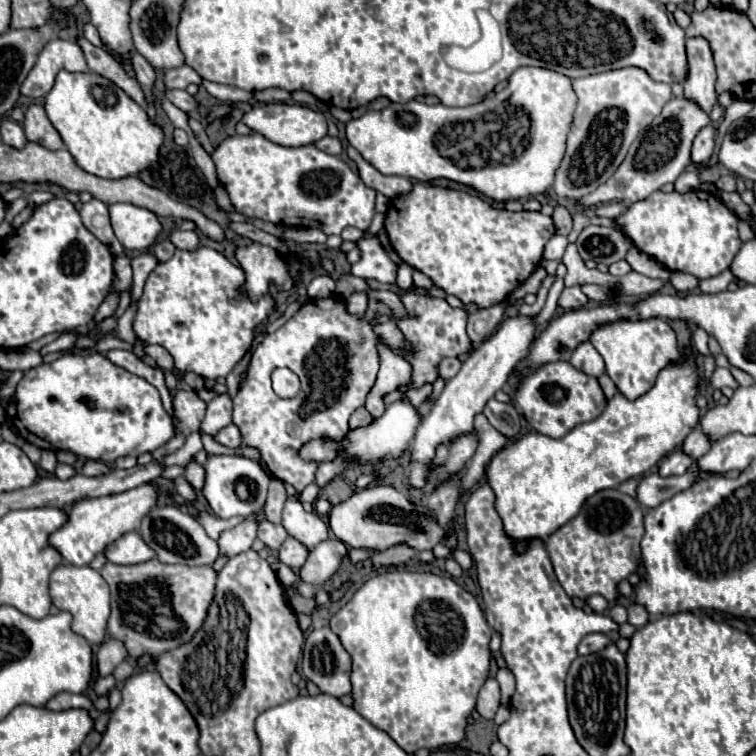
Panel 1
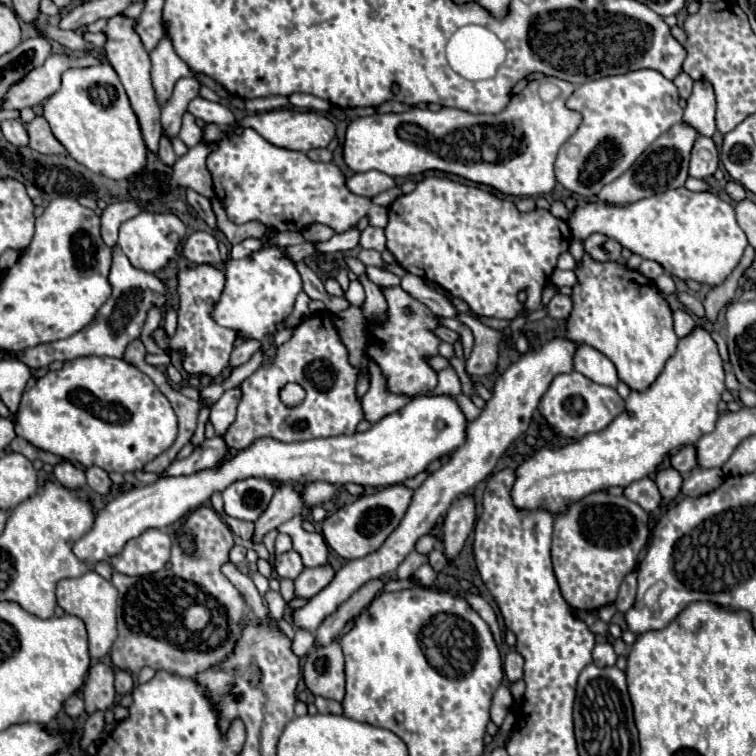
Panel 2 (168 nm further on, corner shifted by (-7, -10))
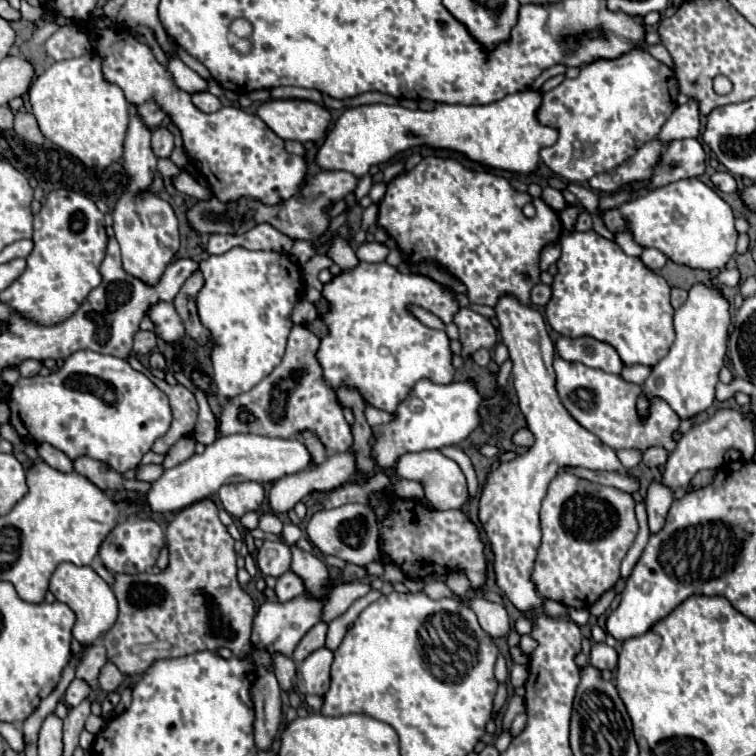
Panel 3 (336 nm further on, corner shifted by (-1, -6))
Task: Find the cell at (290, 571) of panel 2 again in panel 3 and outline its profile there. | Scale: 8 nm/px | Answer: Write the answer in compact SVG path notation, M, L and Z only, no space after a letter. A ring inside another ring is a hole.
M264 541L256 553L256 563L264 575L280 577L290 571L290 547L282 541Z

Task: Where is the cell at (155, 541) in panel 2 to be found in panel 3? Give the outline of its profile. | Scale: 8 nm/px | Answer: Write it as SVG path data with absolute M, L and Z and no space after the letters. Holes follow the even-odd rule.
M130 517L124 523L118 523L112 533L104 539L100 547L100 557L102 563L108 571L112 573L144 573L156 565L156 559L164 547L164 531L162 527L152 521L152 519L142 519L142 517Z

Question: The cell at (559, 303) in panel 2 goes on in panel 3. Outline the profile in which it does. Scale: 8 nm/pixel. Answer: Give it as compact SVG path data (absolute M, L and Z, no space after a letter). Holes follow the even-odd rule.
M538 283L534 287L534 291L532 291L532 305L544 307L550 299L552 299L552 289L548 285L544 285L544 283Z

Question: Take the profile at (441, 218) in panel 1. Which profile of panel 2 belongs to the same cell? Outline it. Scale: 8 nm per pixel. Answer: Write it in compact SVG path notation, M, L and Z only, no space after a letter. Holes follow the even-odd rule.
M424 177L424 179L416 185L416 189L414 189L412 193L400 195L400 197L390 205L390 209L388 209L388 225L386 225L384 231L386 231L386 247L388 247L390 253L396 257L398 265L402 265L408 273L414 273L414 275L418 275L418 277L422 277L422 279L426 279L426 281L438 283L438 285L444 287L448 293L452 293L452 295L464 299L476 315L486 315L486 317L496 317L496 319L508 319L508 321L516 319L516 317L522 315L522 313L534 313L534 311L538 311L538 309L544 309L544 305L542 305L542 289L544 289L544 285L548 283L552 271L556 269L556 259L558 259L558 255L564 253L564 251L568 251L570 239L572 239L572 233L570 233L568 223L562 221L562 219L556 219L550 211L546 211L546 209L534 209L534 211L522 213L522 211L516 209L516 205L514 205L512 201L508 201L508 199L498 199L498 197L496 197L494 193L490 193L490 191L484 191L484 189L480 189L480 187L474 187L474 185L464 185L464 183L454 181L454 179L450 179L450 177ZM522 289L528 293L528 297L526 297L524 303L518 301L518 293L520 293Z

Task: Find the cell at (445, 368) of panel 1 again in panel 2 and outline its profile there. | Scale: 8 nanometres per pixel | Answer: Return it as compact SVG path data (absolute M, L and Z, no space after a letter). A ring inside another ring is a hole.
M460 315L460 319L472 329L474 333L474 349L466 361L466 371L472 377L490 375L496 371L498 363L498 343L502 341L502 331L494 331L480 321L472 319L470 315Z

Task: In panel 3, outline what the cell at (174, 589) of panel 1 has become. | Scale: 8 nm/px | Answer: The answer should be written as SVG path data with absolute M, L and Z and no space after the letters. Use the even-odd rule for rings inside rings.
M204 499L182 509L166 527L166 543L168 567L164 571L138 575L114 573L112 591L118 599L120 613L114 627L102 639L108 661L124 675L140 677L154 659L172 659L220 647L228 647L238 659L250 659L254 675L250 697L256 713L254 739L260 749L268 749L280 725L280 687L270 651L252 643L256 609L248 593L242 591L236 581L234 541L220 523L214 501ZM120 651L124 651L128 659L122 659Z

